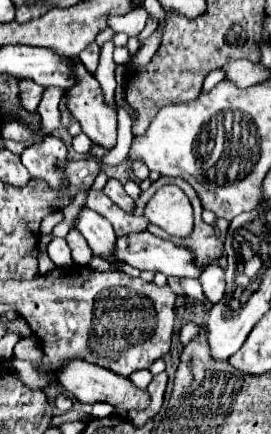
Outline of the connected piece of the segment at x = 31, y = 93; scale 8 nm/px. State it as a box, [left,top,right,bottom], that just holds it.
[19,80,45,112]

